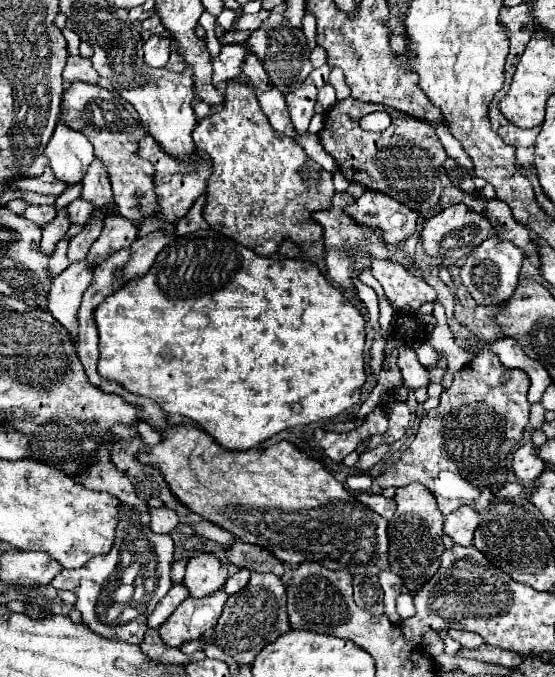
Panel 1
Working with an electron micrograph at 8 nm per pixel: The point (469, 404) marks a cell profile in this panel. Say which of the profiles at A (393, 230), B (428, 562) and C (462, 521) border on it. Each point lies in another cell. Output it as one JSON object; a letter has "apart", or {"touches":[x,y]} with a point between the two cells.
{"A":"apart","B":{"touches":[429,491]},"C":{"touches":[464,505]}}

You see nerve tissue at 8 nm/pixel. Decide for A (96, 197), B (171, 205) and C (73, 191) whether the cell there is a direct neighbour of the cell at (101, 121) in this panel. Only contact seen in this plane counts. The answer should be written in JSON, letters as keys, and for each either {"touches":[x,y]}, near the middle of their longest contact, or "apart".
{"A":{"touches":[107,175]},"B":{"touches":[153,175]},"C":"apart"}

